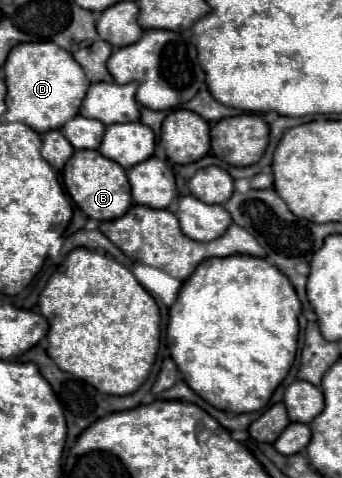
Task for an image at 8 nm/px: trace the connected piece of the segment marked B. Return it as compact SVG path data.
M76 150L63 169L63 183L71 195L71 199L85 211L91 219L111 221L123 217L131 207L131 187L127 181L127 173L115 161L103 157L98 150Z

